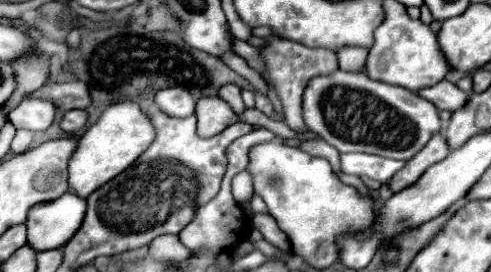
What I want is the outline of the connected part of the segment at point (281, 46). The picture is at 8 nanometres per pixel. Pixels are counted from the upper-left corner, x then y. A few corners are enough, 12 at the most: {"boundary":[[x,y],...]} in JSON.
{"boundary":[[278,37],[258,47],[290,129],[304,131],[302,91],[338,69],[336,53]]}

